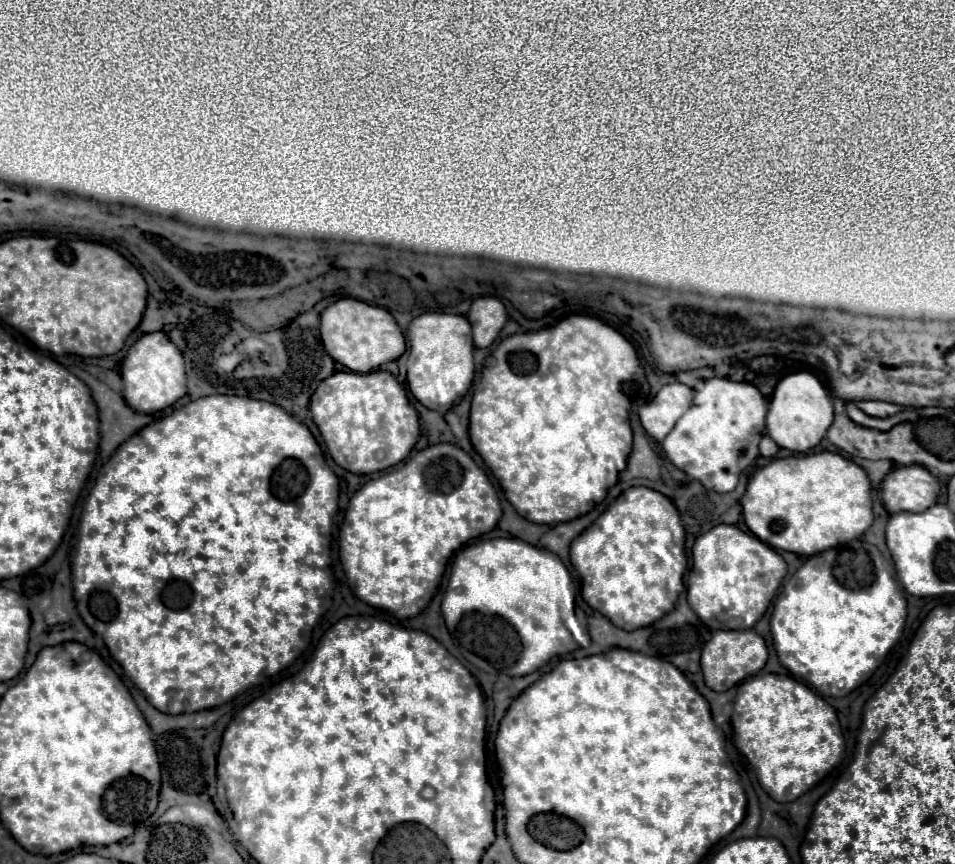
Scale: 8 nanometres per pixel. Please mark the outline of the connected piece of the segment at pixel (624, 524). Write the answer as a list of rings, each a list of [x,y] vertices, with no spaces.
[[[644,486],[628,488],[570,546],[570,560],[582,576],[582,598],[590,608],[602,612],[608,620],[624,630],[638,630],[660,620],[674,608],[676,598],[685,589],[683,576],[688,568],[688,558],[684,541],[684,526],[673,502],[664,494]]]

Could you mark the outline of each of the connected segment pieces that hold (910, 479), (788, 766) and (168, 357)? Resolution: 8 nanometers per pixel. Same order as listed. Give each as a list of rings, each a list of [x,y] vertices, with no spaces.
[[[896,466],[882,480],[882,500],[890,514],[924,512],[938,496],[938,480],[922,466]]]
[[[760,674],[738,686],[732,712],[734,744],[748,758],[762,788],[776,802],[792,802],[842,760],[844,738],[836,710],[792,676]]]
[[[164,332],[144,334],[130,350],[122,362],[122,382],[124,382],[124,400],[138,412],[152,414],[172,406],[186,394],[186,374],[184,358],[180,350],[168,340]]]

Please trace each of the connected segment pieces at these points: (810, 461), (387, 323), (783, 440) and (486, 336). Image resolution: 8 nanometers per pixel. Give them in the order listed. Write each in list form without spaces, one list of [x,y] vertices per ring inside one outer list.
[[[836,452],[798,454],[788,458],[776,458],[768,466],[758,468],[751,475],[746,494],[740,500],[744,522],[754,536],[772,548],[794,552],[800,556],[812,556],[828,548],[846,544],[862,536],[872,524],[872,498],[870,480],[866,472],[852,460],[842,458]]]
[[[342,298],[322,312],[320,336],[326,352],[352,372],[376,370],[384,362],[398,360],[406,350],[402,330],[392,314],[380,306],[370,306],[356,298]]]
[[[796,372],[778,382],[770,410],[766,416],[768,436],[780,446],[794,452],[806,452],[820,444],[834,420],[832,396],[820,384],[820,380],[810,372]]]
[[[476,298],[468,312],[468,322],[472,324],[474,346],[488,348],[500,334],[506,320],[508,320],[506,308],[498,298]]]

